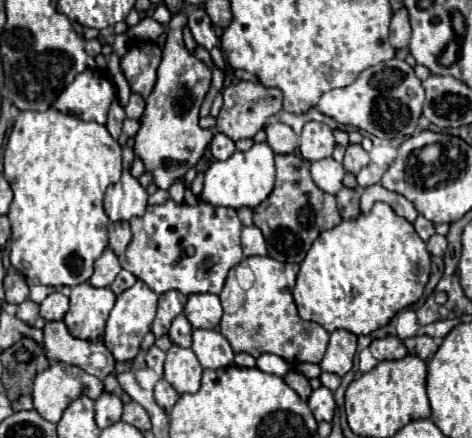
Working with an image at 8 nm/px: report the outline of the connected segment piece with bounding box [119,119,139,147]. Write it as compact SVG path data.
M125 119L125 121L123 121L123 133L121 133L121 137L119 137L119 143L125 147L125 141L127 141L129 137L133 137L133 135L137 133L137 129L139 129L139 121L137 121L137 119Z

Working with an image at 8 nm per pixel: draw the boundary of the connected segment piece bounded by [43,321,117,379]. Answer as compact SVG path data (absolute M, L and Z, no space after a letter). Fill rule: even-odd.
M51 321L43 327L43 349L49 361L63 361L85 369L85 373L105 379L115 373L115 359L103 341L81 341L69 335L63 321Z

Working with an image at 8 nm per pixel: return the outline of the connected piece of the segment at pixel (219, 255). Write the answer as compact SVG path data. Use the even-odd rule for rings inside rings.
M167 201L163 205L149 205L143 217L131 219L131 233L133 239L129 243L129 249L119 257L121 267L131 271L137 279L147 283L157 295L179 289L183 295L193 293L221 293L225 277L231 267L239 265L243 259L241 253L241 221L237 217L235 209L225 207L213 207L205 203L197 203L195 207L189 205L175 205L173 201Z

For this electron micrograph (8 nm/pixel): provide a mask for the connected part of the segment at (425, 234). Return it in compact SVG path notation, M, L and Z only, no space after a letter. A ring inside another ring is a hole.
M419 215L419 217L415 219L413 227L415 227L415 231L419 233L419 237L421 237L423 241L429 241L429 237L435 233L435 225L433 225L431 221L427 221L423 215Z

